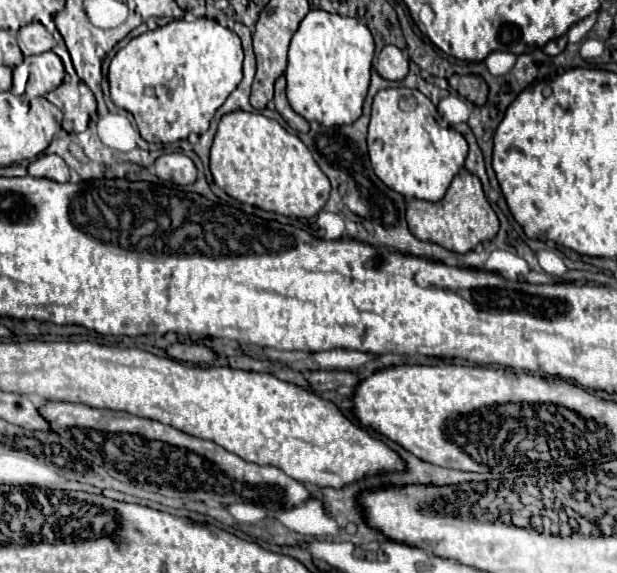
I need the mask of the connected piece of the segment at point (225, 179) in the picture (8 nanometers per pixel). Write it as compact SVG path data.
M237 110L221 118L211 148L211 174L231 198L283 216L313 218L331 192L329 178L315 164L309 148L277 120L257 112Z

